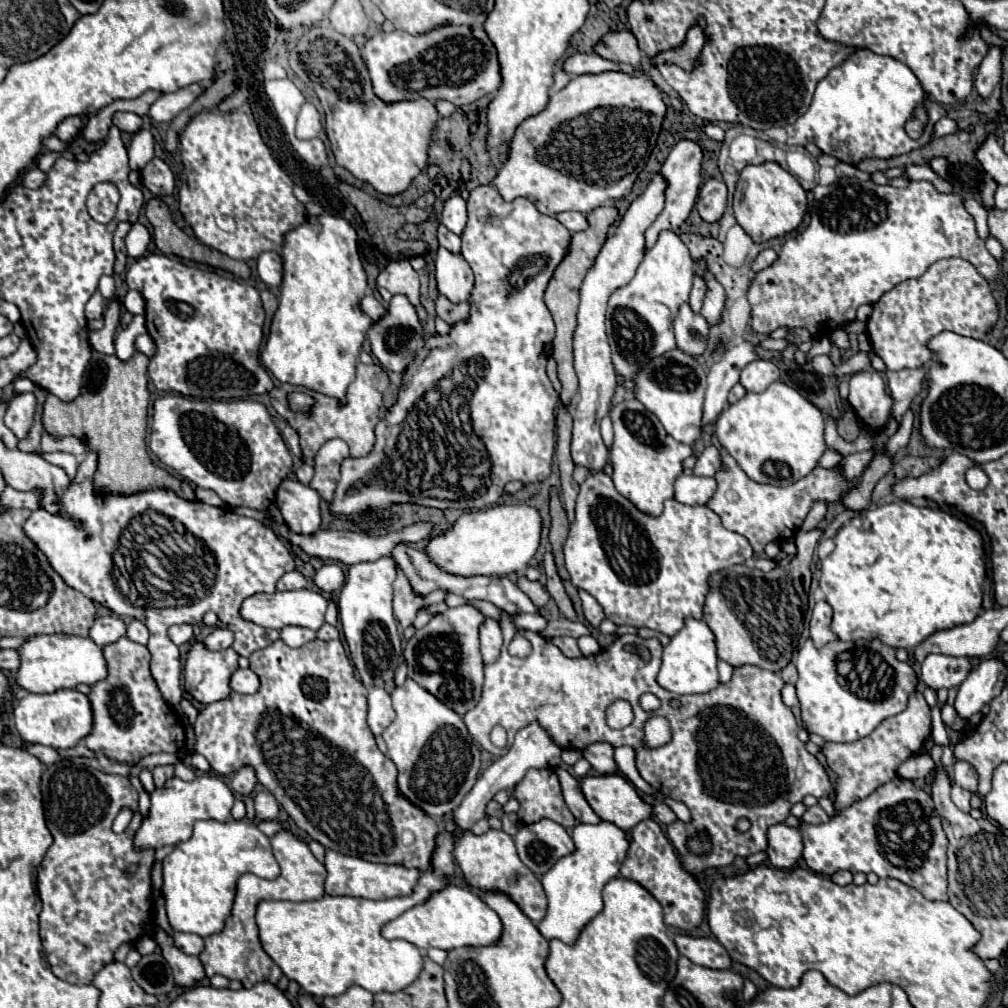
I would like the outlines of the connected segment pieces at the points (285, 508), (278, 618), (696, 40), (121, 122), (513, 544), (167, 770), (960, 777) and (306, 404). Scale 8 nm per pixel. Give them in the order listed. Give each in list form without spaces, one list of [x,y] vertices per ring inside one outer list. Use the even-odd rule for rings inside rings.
[[[284,479],[284,483],[278,487],[276,503],[290,531],[300,535],[320,531],[320,495],[316,495],[312,487],[296,479]]]
[[[300,589],[300,591],[278,591],[272,595],[252,595],[244,601],[242,605],[242,617],[248,621],[254,621],[256,625],[262,627],[270,627],[270,629],[282,629],[286,625],[298,625],[298,627],[308,627],[318,631],[324,625],[324,613],[326,613],[326,605],[328,599],[318,593],[318,591],[310,591],[310,589]]]
[[[700,19],[700,23],[696,27],[692,27],[692,31],[686,37],[686,43],[682,47],[678,47],[676,51],[664,51],[660,55],[656,55],[654,63],[676,63],[680,67],[684,67],[686,71],[690,71],[702,51],[704,45],[704,19]]]
[[[116,113],[114,115],[114,125],[124,131],[124,133],[136,133],[142,127],[142,117],[138,117],[136,113]]]
[[[526,503],[490,507],[486,511],[464,513],[444,535],[428,543],[428,557],[444,571],[454,575],[508,575],[524,569],[540,545],[542,517],[536,507]]]
[[[166,765],[166,767],[154,767],[152,769],[154,775],[154,785],[156,787],[164,787],[164,783],[174,777],[174,765]]]
[[[956,761],[956,765],[954,765],[954,783],[958,787],[964,787],[964,789],[976,793],[976,787],[978,787],[976,769],[968,761]]]
[[[292,393],[290,395],[290,403],[292,403],[292,409],[304,411],[304,409],[310,409],[312,407],[312,397],[308,397],[304,393]]]

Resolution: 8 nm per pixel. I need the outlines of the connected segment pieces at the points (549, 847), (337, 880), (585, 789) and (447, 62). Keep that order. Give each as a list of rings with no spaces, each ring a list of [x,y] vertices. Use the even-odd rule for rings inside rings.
[[[550,819],[522,825],[514,837],[514,843],[520,861],[536,877],[550,871],[558,859],[574,853],[574,841],[568,831]]]
[[[332,849],[326,851],[328,869],[326,877],[326,893],[328,895],[350,895],[350,897],[362,897],[362,899],[390,899],[390,897],[404,897],[412,895],[416,883],[418,883],[418,869],[406,869],[404,865],[388,865],[388,863],[370,863],[360,857],[348,857],[342,853],[336,853]]]
[[[618,773],[582,779],[582,793],[600,819],[614,823],[624,831],[630,831],[640,821],[652,817],[652,805],[646,803],[636,787]]]
[[[444,25],[424,35],[408,35],[406,31],[398,29],[392,33],[378,31],[362,47],[362,59],[368,67],[374,95],[384,103],[414,101],[424,97],[428,101],[446,99],[452,101],[456,107],[462,107],[478,101],[484,95],[494,95],[500,87],[500,65],[496,63],[496,49],[492,47],[492,41],[488,39],[486,31],[480,27]]]

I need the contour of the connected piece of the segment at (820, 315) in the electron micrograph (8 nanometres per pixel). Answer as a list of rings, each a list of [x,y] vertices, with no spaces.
[[[840,177],[834,185],[818,185],[814,195],[816,207],[806,231],[788,237],[778,261],[760,271],[748,291],[752,329],[756,333],[768,335],[778,327],[806,327],[816,337],[828,337],[828,331],[852,323],[860,305],[874,305],[882,293],[894,289],[906,279],[920,277],[932,263],[948,257],[970,261],[986,281],[998,279],[998,261],[986,251],[984,241],[978,237],[974,217],[964,207],[964,195],[956,191],[940,193],[930,181],[910,181],[906,187],[894,189],[856,177]]]

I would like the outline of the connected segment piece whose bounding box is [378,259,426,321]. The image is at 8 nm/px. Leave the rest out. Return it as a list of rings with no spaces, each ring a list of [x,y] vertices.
[[[400,259],[400,261],[390,261],[388,267],[384,271],[380,271],[378,275],[378,285],[386,287],[390,293],[404,293],[418,309],[420,319],[426,319],[426,311],[422,311],[422,307],[418,305],[418,295],[420,295],[420,281],[418,281],[418,273],[412,269],[408,259]]]

